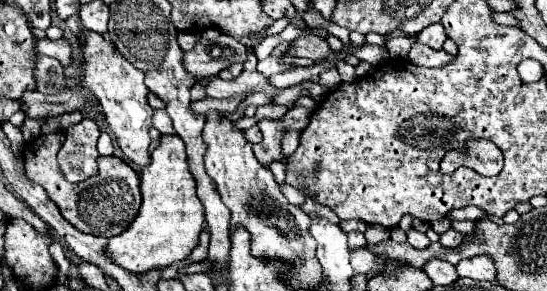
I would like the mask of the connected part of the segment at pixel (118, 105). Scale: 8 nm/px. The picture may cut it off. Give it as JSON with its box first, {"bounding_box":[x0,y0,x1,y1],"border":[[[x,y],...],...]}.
{"bounding_box":[81,31,153,167],"border":[[[85,31],[85,43],[83,43],[83,77],[81,83],[85,89],[89,89],[99,105],[103,107],[105,121],[113,135],[117,137],[117,145],[123,151],[123,155],[135,165],[135,167],[145,167],[151,163],[149,159],[149,129],[151,129],[151,117],[153,109],[147,103],[149,89],[143,83],[143,73],[137,71],[119,51],[111,41],[107,41],[103,35],[95,35],[93,31]]]}

